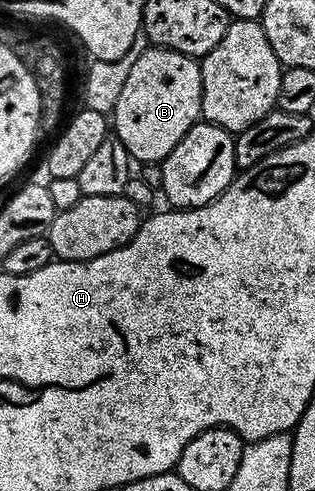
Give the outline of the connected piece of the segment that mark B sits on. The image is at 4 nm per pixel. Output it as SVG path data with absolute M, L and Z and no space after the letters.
M150 47L147 53L140 54L132 61L124 91L120 91L120 99L112 114L112 129L135 162L143 161L146 165L157 166L166 161L168 155L176 151L178 144L202 120L202 65L195 58L165 47Z

